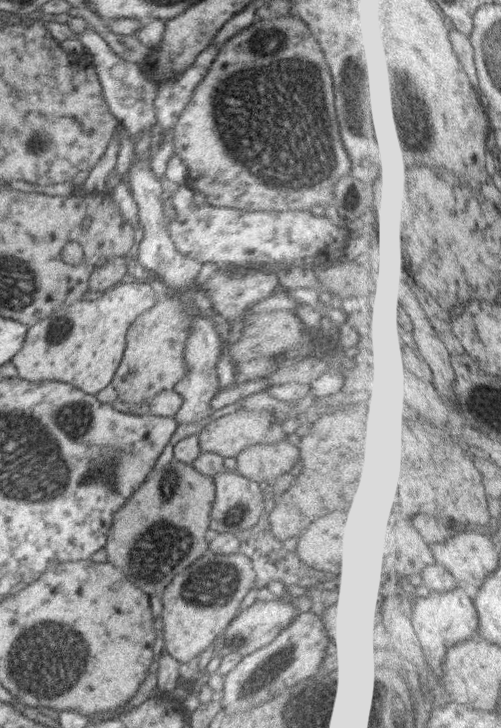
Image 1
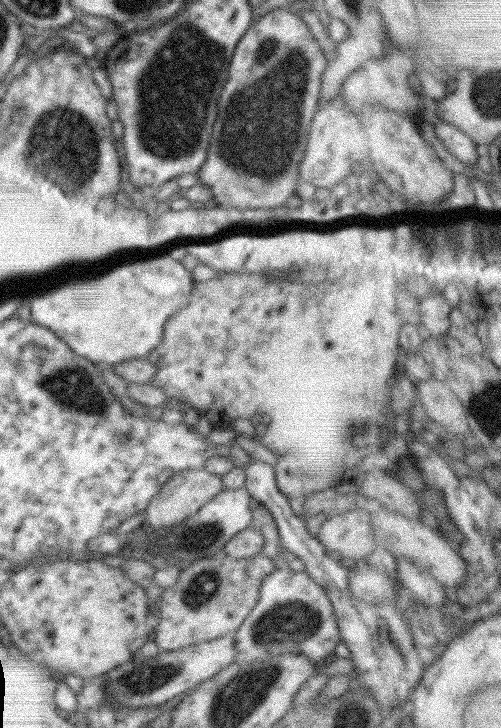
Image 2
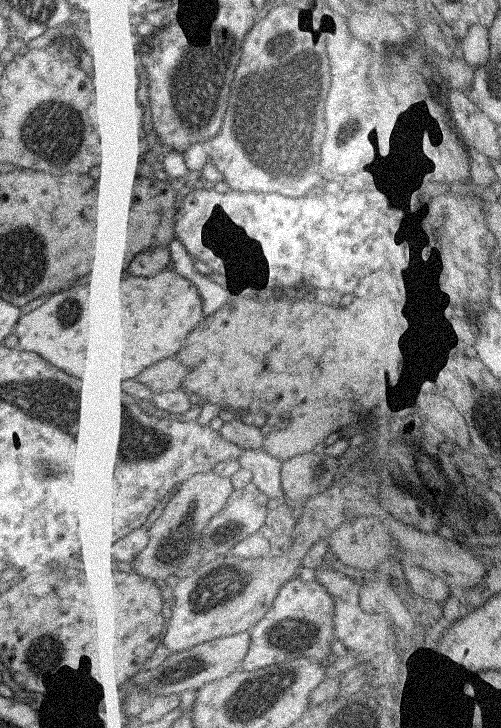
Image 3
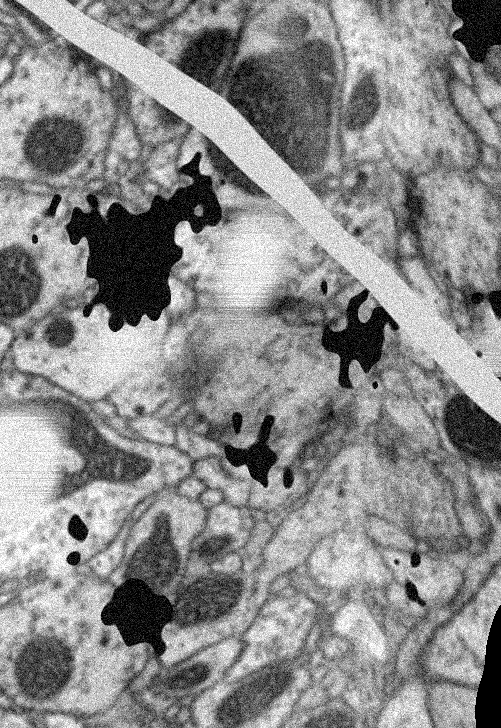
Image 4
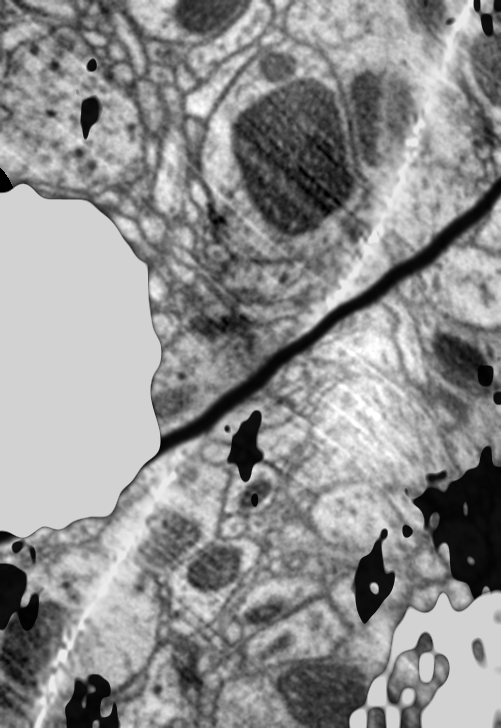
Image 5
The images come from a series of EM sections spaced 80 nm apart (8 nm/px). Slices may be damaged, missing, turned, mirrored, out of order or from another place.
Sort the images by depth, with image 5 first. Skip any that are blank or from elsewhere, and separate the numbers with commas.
5, 1, 4, 3, 2

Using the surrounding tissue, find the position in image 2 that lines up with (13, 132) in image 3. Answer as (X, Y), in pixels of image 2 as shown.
(21, 148)

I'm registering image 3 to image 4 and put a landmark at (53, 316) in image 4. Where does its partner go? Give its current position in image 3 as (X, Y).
(61, 295)

